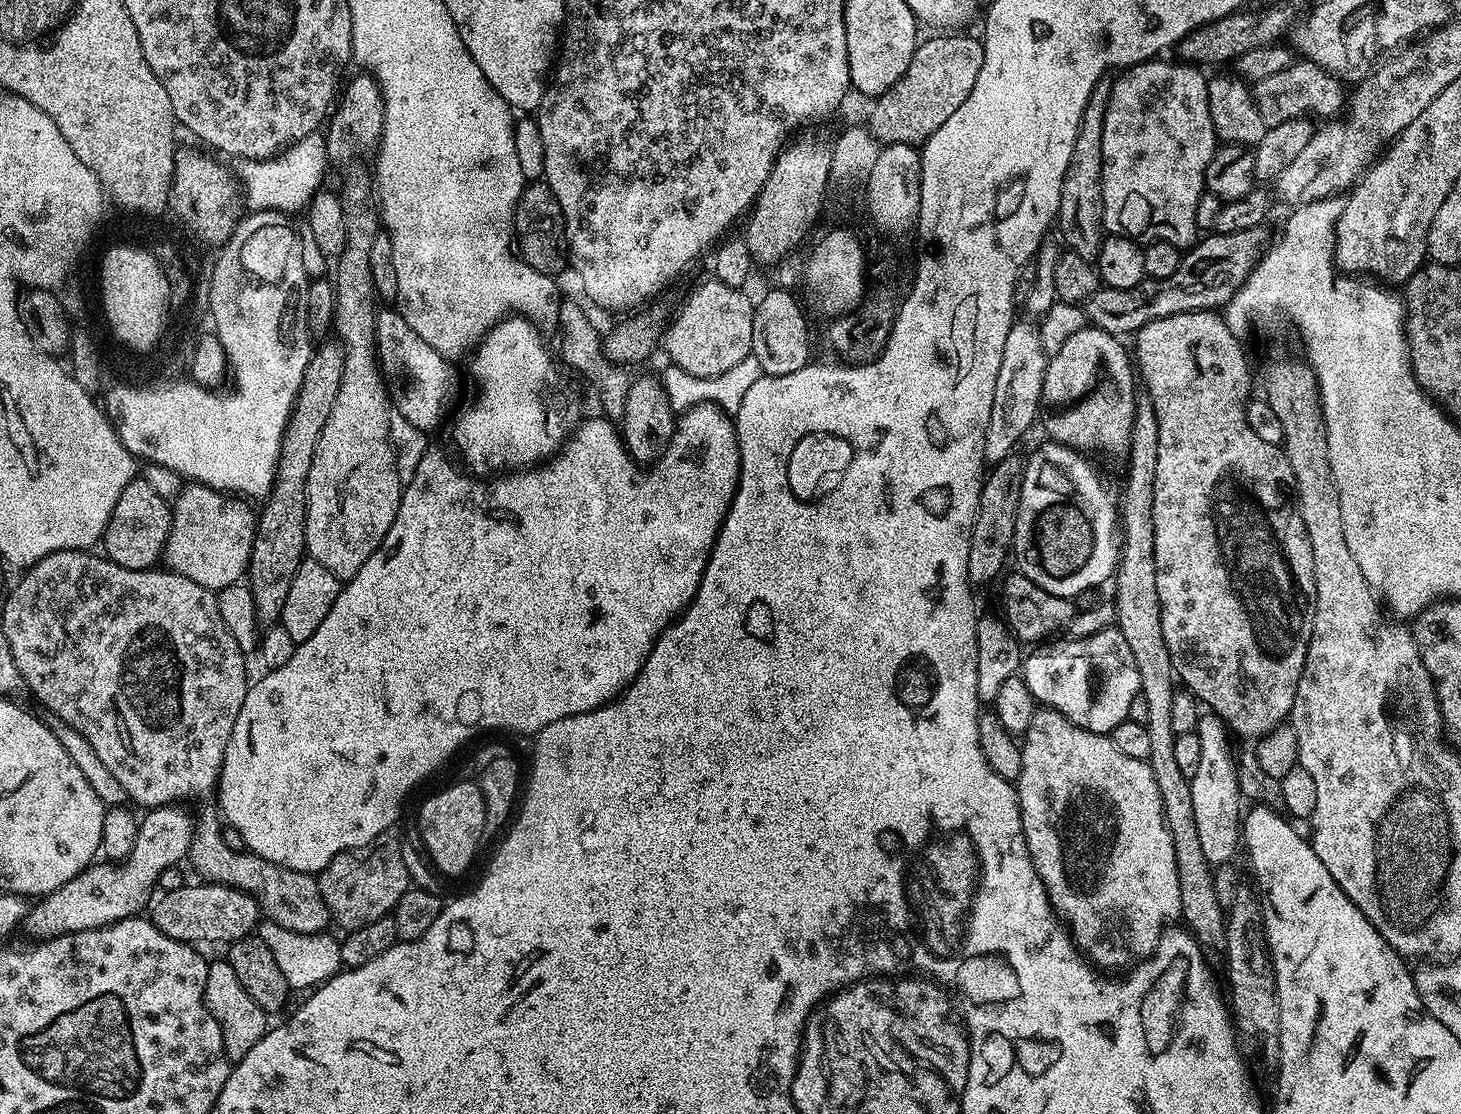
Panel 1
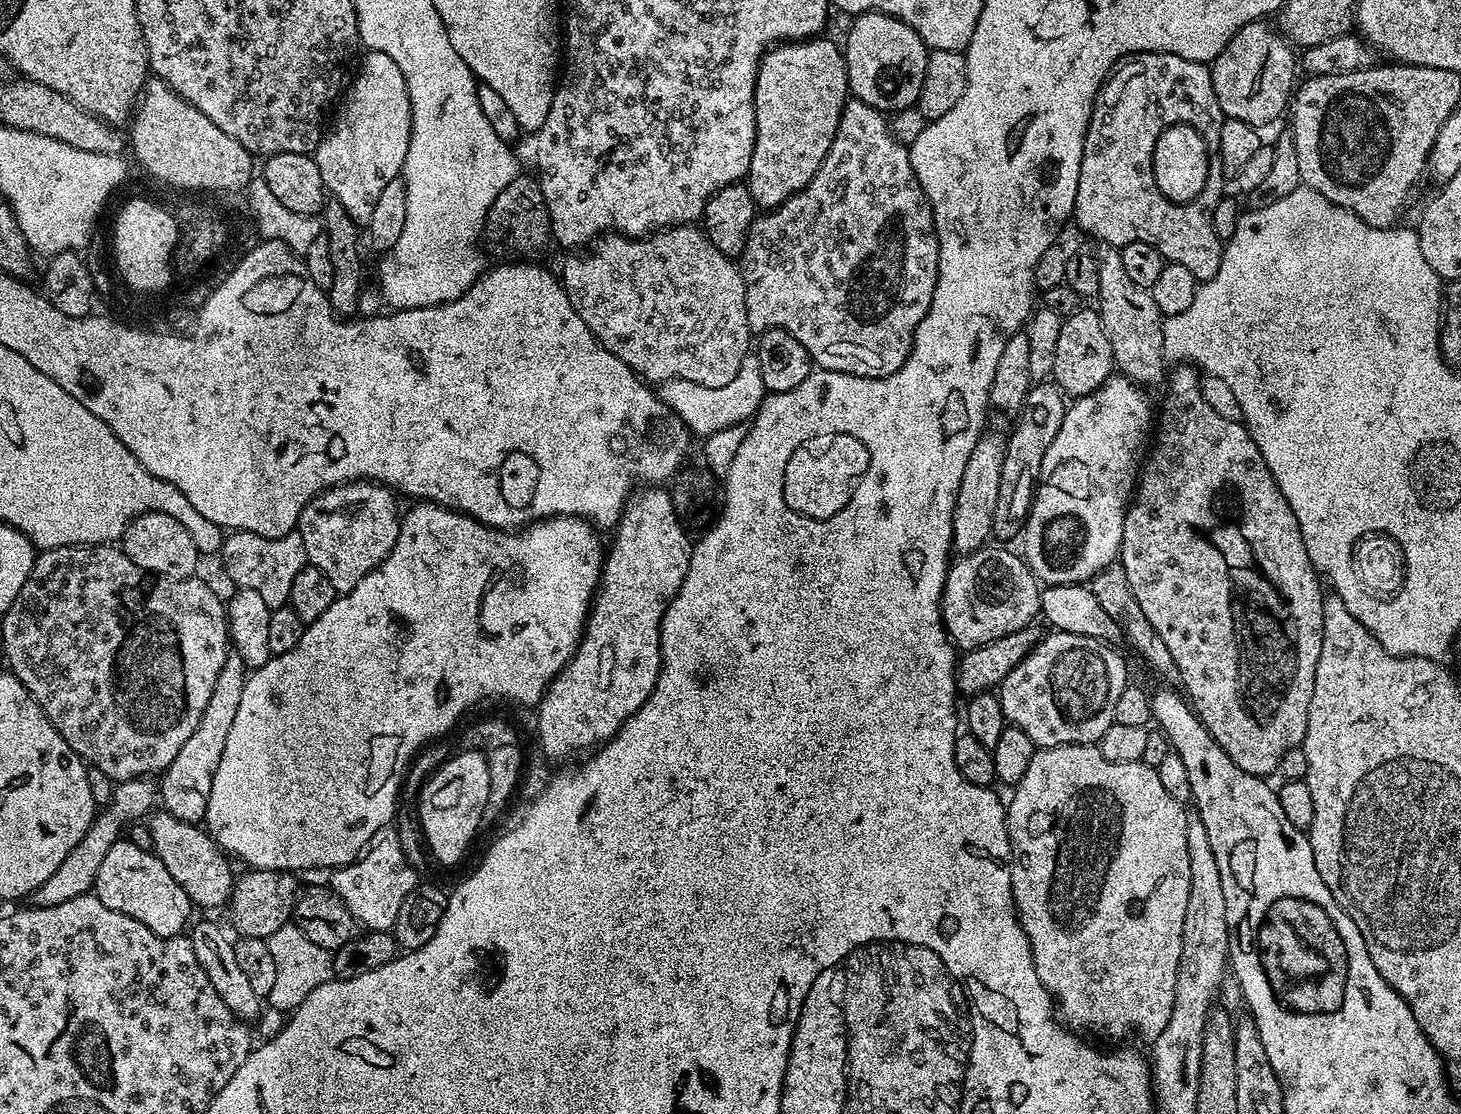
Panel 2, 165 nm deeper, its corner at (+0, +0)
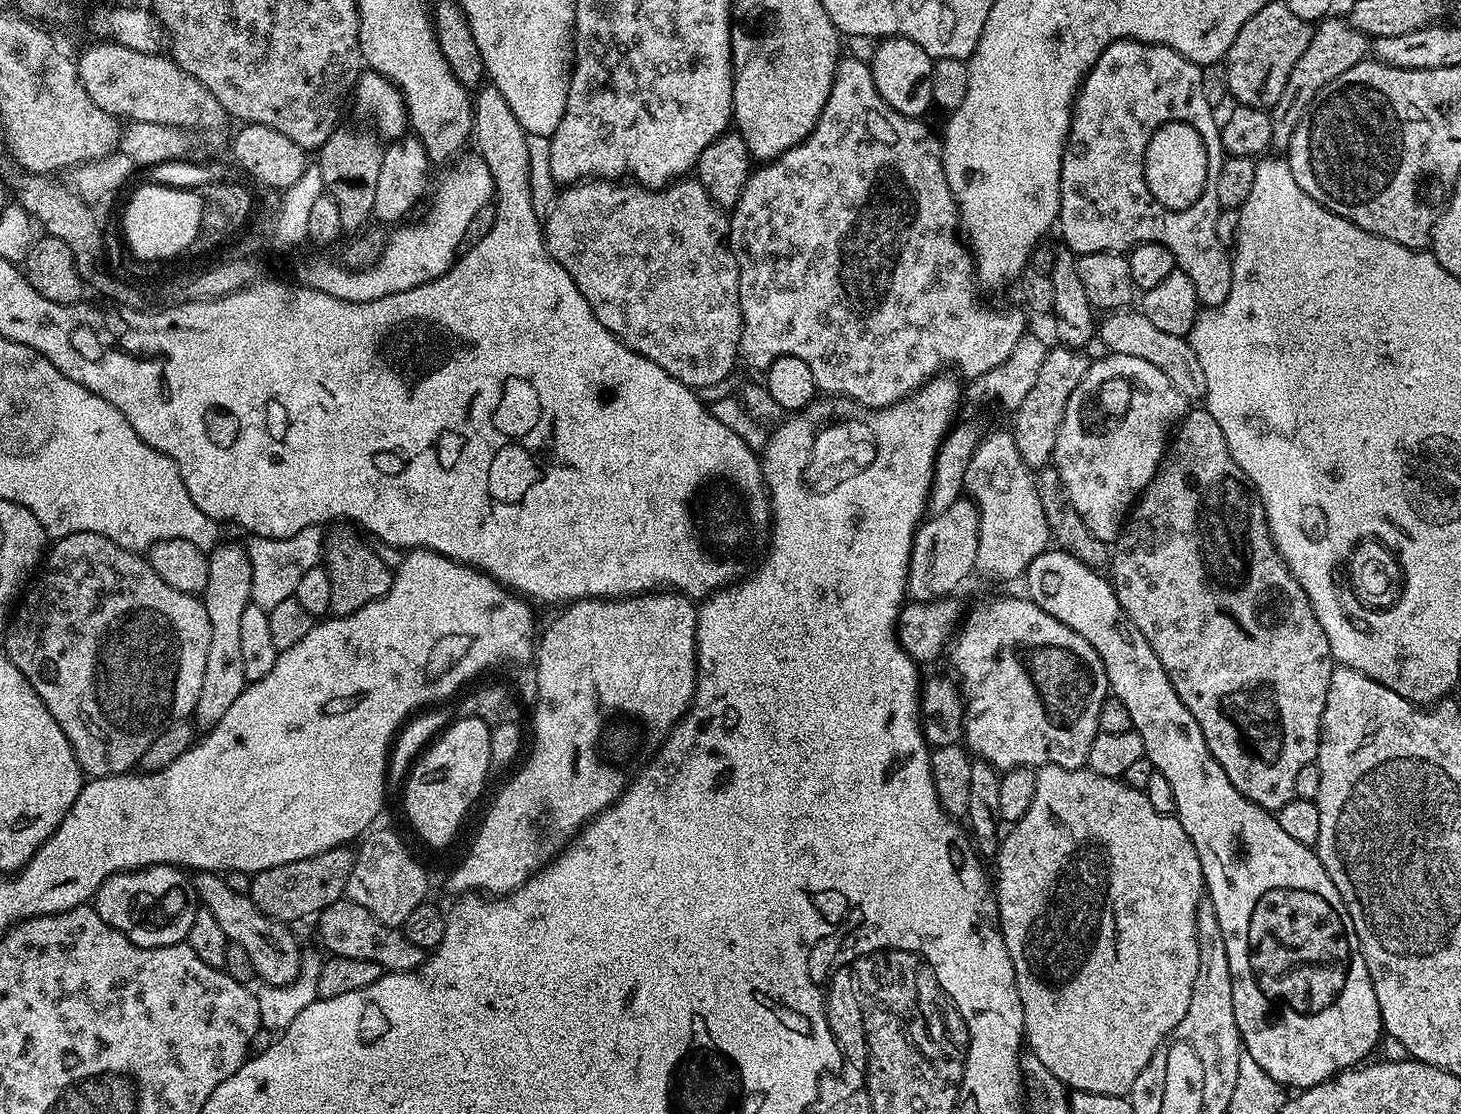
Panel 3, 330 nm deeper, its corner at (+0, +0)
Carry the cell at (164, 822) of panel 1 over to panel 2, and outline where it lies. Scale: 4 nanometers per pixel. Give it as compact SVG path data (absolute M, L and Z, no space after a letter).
M235 650L229 651L226 662L222 662L222 674L218 674L218 682L214 682L214 694L210 694L210 702L206 702L206 710L202 710L202 718L198 718L194 734L190 734L182 750L178 750L174 762L170 762L158 780L159 803L174 818L196 824L207 817L212 776L218 770L230 725L238 714L245 679L246 669L242 658L238 658Z

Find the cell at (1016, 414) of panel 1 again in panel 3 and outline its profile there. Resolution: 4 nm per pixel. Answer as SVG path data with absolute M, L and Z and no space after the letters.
M971 499L956 500L948 510L935 513L917 527L908 563L907 595L913 601L951 597L955 588L976 568L980 512Z

